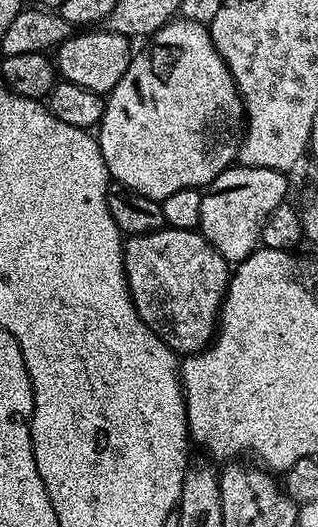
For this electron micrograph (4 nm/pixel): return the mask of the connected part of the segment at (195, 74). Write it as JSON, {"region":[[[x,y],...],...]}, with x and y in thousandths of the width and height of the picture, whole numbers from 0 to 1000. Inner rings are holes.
{"region":[[[569,30],[550,32],[547,40],[494,57],[450,87],[459,89],[437,102],[431,97],[412,108],[390,144],[381,144],[377,156],[340,176],[340,184],[330,188],[327,220],[302,241],[302,260],[349,340],[415,366],[484,376],[497,385],[509,385],[519,376],[541,372],[541,364],[566,364],[566,357],[616,361],[657,353],[667,342],[679,342],[679,334],[692,334],[692,326],[704,326],[717,317],[739,313],[748,298],[748,273],[767,252],[761,184],[748,180],[730,137],[704,121],[692,99],[679,99],[679,91],[660,74],[657,55],[638,44],[607,42]]]}

